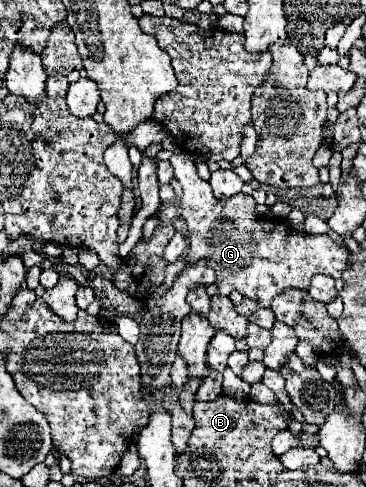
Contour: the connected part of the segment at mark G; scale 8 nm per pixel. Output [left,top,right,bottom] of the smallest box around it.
[170,152,348,308]

